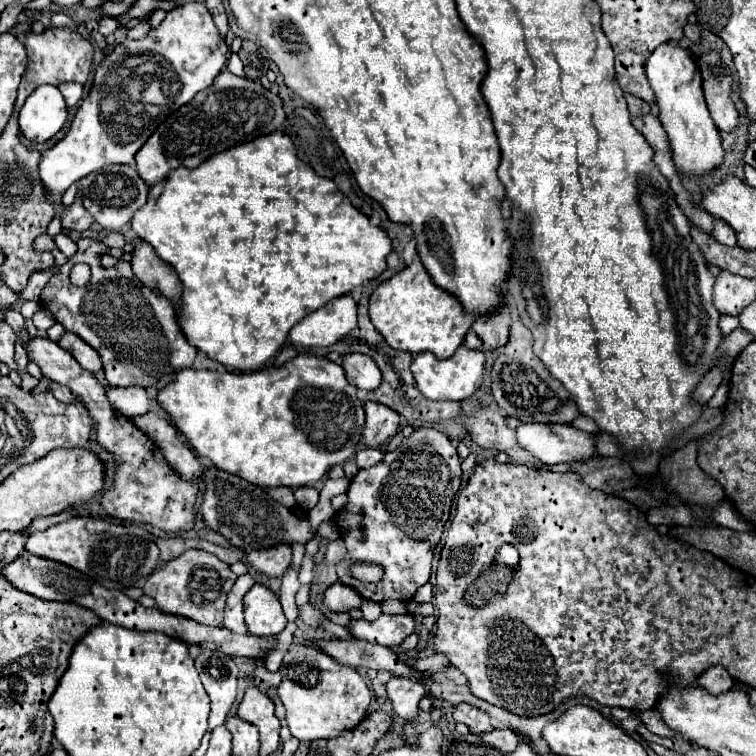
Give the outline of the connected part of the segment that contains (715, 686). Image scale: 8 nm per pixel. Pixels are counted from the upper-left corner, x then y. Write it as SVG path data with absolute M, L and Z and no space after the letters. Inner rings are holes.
M712 666L700 674L698 684L712 694L720 694L720 692L730 690L734 686L734 680L728 674L728 670L724 670L722 666Z

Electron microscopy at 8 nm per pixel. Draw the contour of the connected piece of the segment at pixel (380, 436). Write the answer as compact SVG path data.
M366 402L364 412L366 424L362 430L362 442L366 446L380 448L398 432L402 418L396 416L396 412L392 412L390 408L384 408L382 404L376 402Z

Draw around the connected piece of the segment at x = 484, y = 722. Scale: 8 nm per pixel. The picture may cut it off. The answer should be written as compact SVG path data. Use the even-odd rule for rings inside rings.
M458 704L454 708L454 720L466 724L472 734L484 734L484 732L492 732L494 730L490 716L484 710L472 708L470 704Z

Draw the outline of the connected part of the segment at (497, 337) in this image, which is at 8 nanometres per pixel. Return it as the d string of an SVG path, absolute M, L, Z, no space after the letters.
M502 306L488 318L476 318L472 328L482 340L484 350L496 350L506 346L510 336L510 308Z

